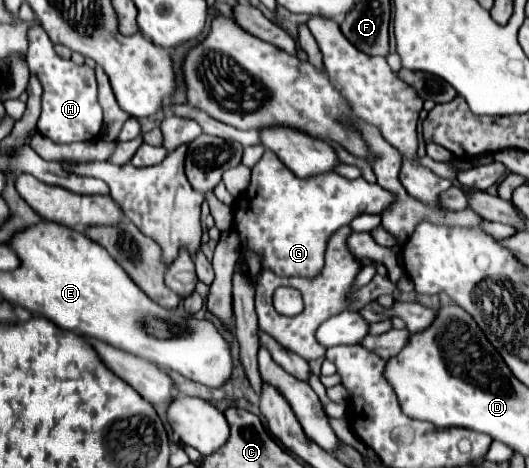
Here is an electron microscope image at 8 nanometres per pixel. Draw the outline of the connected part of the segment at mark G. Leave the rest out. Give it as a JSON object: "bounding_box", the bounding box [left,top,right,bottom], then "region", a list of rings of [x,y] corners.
{"bounding_box":[233,150,393,280],"region":[[[265,150],[263,158],[255,164],[255,168],[251,170],[251,184],[247,188],[247,196],[241,196],[239,198],[239,220],[237,220],[237,202],[233,204],[233,210],[235,210],[235,230],[237,230],[237,224],[239,224],[239,242],[241,242],[241,248],[249,248],[251,252],[259,254],[261,256],[261,268],[263,270],[271,270],[273,274],[277,276],[287,276],[287,278],[307,278],[307,280],[313,280],[325,266],[325,250],[327,250],[327,242],[329,238],[341,228],[341,226],[349,226],[353,218],[357,218],[359,214],[381,214],[389,204],[393,202],[393,194],[383,190],[379,184],[369,184],[365,182],[363,178],[357,178],[357,180],[349,180],[349,178],[343,178],[343,176],[315,176],[315,180],[299,180],[271,150]]]}

